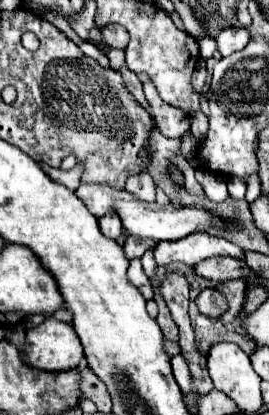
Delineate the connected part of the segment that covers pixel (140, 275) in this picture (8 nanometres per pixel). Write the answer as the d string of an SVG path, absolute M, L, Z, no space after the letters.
M135 259L131 262L131 266L129 266L129 272L127 272L127 276L129 276L129 282L149 300L149 298L153 298L153 288L151 288L151 282L149 282L149 278L145 276L145 272L143 272L143 268L141 268L140 259Z

